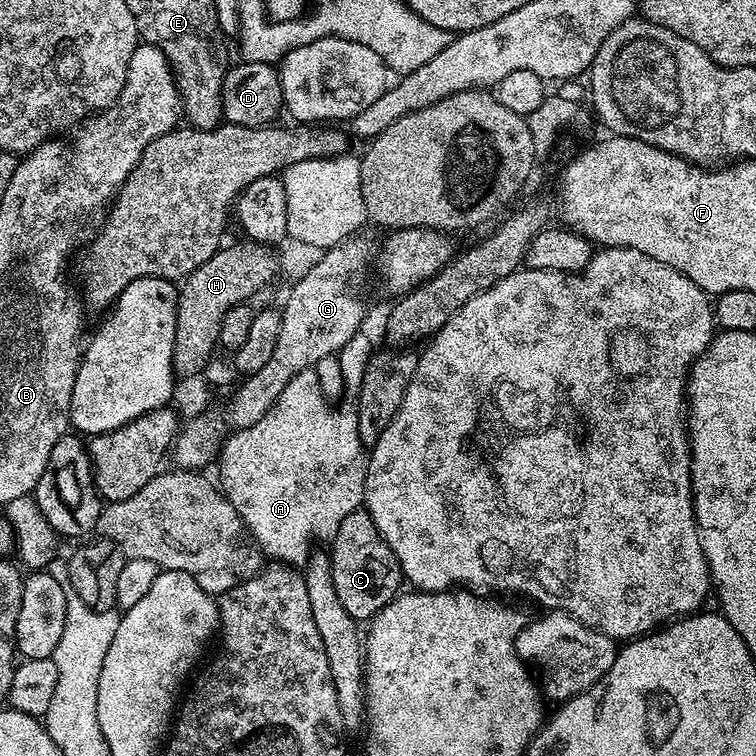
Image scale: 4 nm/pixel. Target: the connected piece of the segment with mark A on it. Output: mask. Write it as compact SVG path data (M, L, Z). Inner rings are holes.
M300 371L286 384L278 402L257 423L229 435L220 449L219 483L224 495L240 515L245 529L272 556L270 558L279 563L305 565L313 551L314 540L329 541L342 519L363 505L368 468L356 468L356 452L361 452L366 446L358 434L355 405L348 402L339 408L334 406L316 386L315 371ZM316 404L320 404L320 416L328 416L328 420L336 420L336 424L324 424L316 414Z

